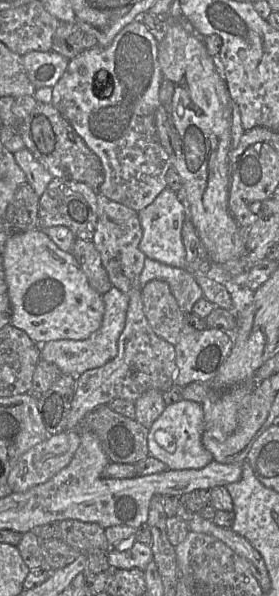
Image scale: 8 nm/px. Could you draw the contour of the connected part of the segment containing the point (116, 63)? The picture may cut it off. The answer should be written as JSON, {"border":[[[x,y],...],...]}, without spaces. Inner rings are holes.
{"border":[[[137,19],[122,28],[108,47],[96,46],[70,59],[63,76],[52,88],[52,105],[101,162],[104,181],[98,193],[137,212],[152,204],[167,188],[166,173],[172,168],[155,125],[160,85],[158,39]]]}

